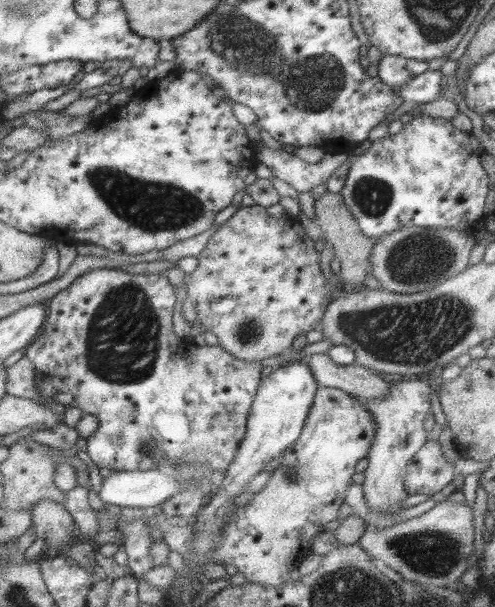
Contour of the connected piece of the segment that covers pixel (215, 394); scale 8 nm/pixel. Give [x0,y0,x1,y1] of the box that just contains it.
[23,268,263,476]

